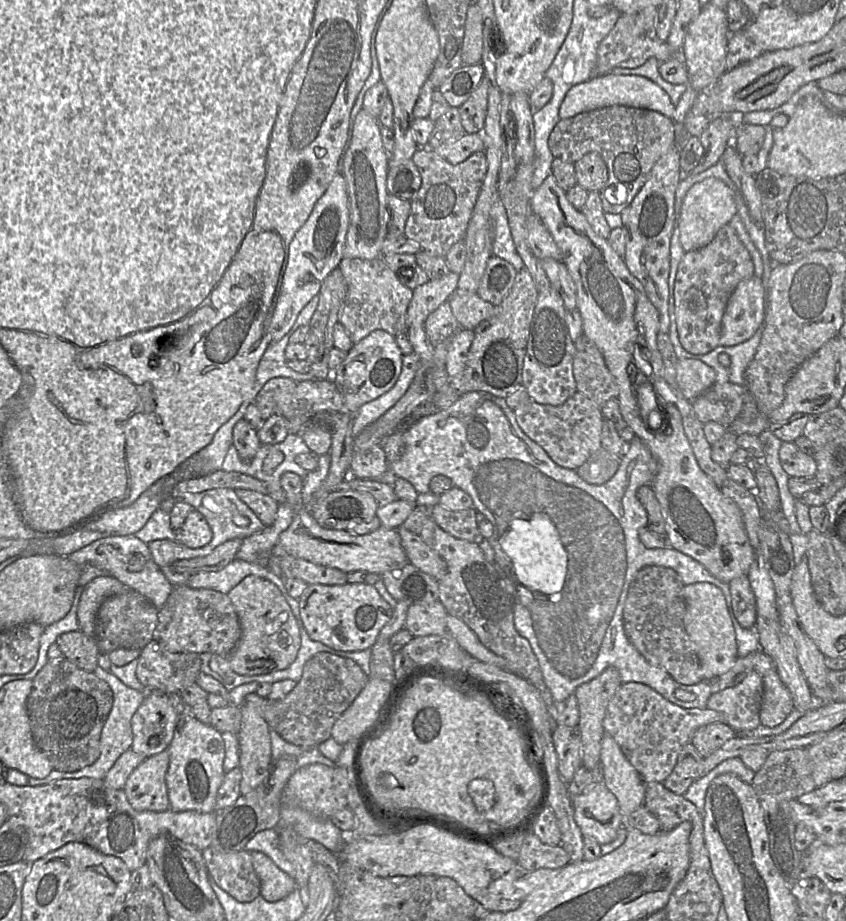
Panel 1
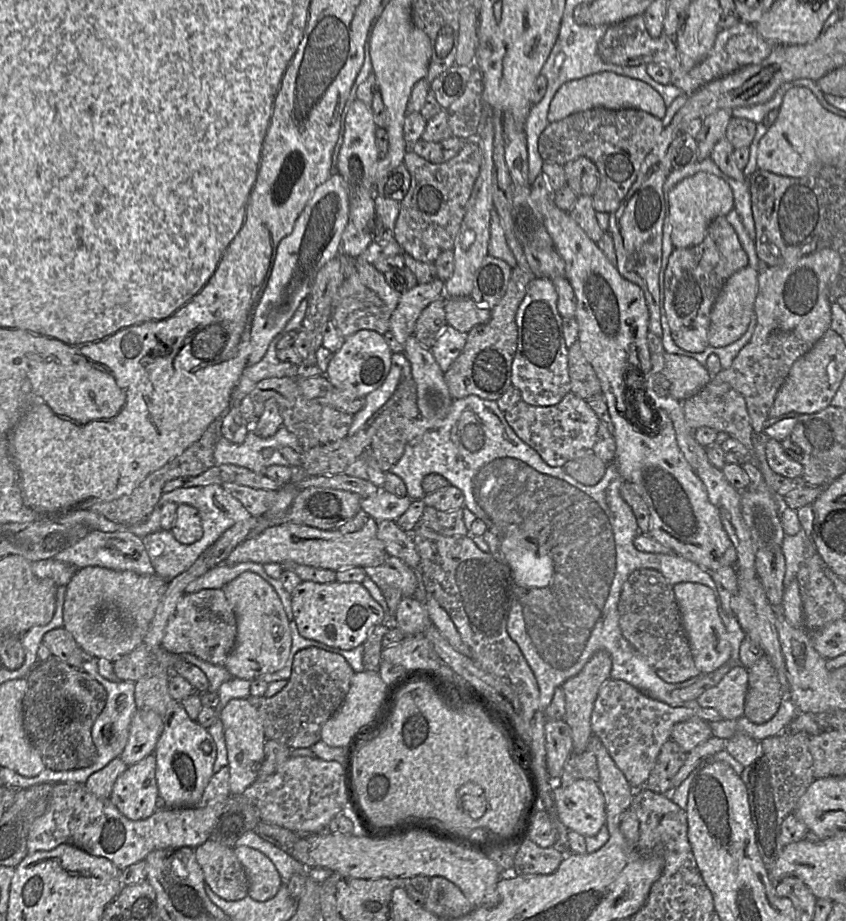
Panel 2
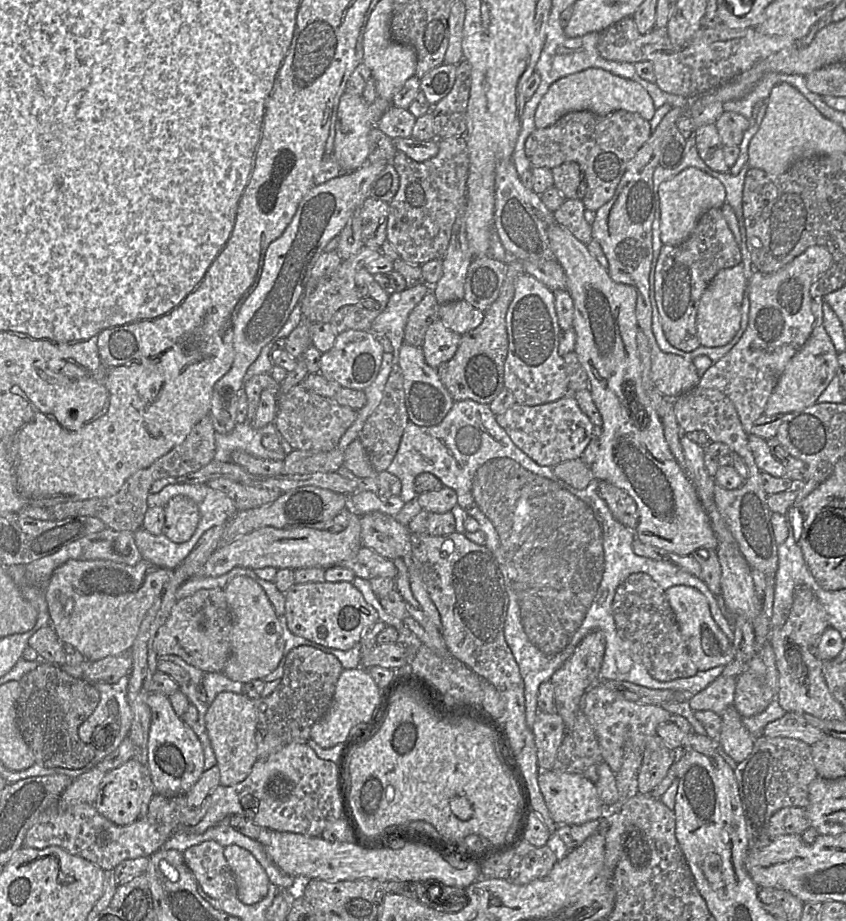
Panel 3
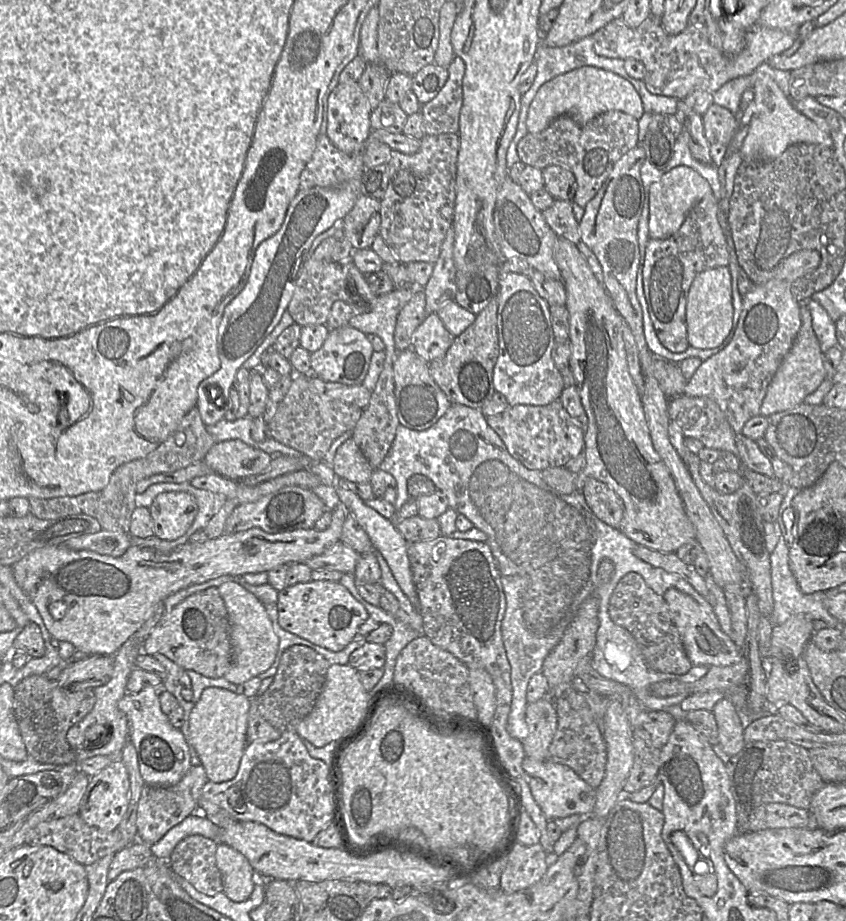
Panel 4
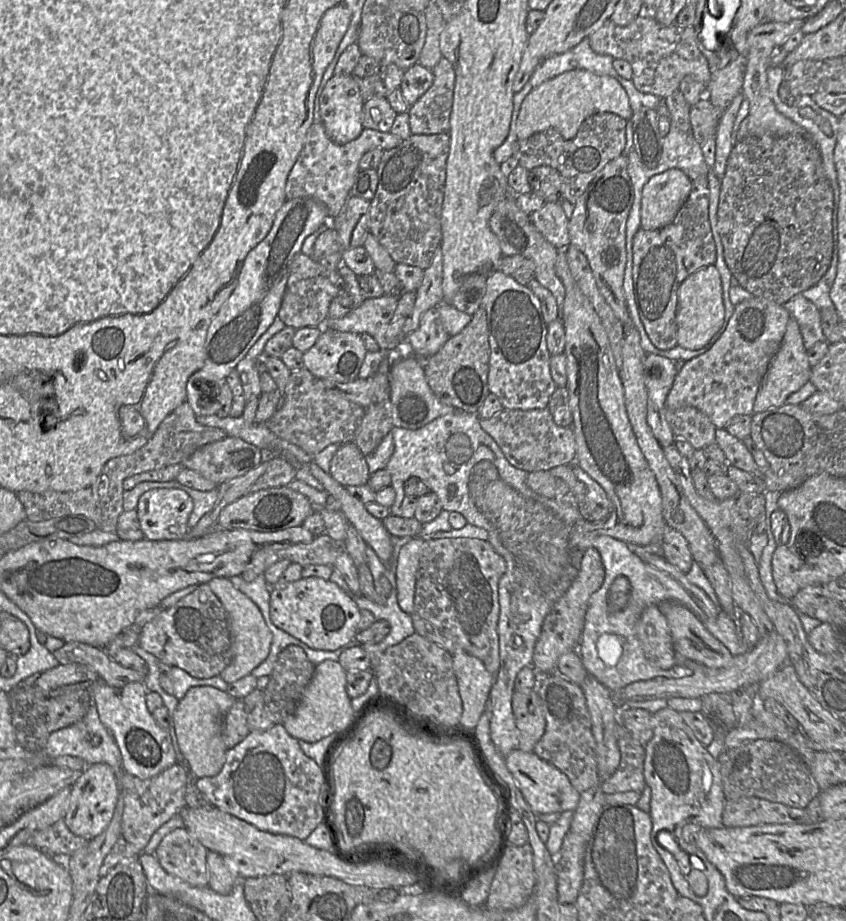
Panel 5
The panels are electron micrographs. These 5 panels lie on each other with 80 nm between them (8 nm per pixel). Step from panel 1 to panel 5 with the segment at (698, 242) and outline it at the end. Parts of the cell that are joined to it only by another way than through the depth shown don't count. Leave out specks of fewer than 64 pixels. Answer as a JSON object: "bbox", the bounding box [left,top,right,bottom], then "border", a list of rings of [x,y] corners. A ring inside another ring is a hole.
{"bbox":[641,168,692,230],"border":[[[673,168],[652,177],[641,193],[641,228],[658,230],[675,219],[692,189],[692,180]]]}

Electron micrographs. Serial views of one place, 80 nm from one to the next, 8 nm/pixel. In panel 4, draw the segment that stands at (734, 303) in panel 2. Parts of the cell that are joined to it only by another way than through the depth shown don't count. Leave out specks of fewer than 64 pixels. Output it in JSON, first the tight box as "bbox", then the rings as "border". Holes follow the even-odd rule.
{"bbox":[686,267,733,349],"border":[[[728,267],[699,273],[689,290],[686,323],[690,347],[712,349],[721,346],[733,328],[732,276]]]}

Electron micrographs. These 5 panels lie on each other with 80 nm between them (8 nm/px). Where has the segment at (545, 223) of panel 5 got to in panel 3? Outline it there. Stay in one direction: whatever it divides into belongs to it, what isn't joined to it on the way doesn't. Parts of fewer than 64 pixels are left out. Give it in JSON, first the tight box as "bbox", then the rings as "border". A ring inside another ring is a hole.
{"bbox":[553,199,593,244],"border":[[[570,199],[553,212],[553,217],[556,223],[567,229],[576,239],[588,244],[593,240],[592,227],[584,218],[585,210],[581,199]]]}

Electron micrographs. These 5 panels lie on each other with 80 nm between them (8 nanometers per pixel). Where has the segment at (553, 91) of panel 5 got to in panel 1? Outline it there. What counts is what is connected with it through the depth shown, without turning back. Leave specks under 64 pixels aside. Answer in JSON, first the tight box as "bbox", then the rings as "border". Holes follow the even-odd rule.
{"bbox":[559,73,675,120],"border":[[[608,73],[593,77],[588,81],[571,87],[560,106],[559,117],[560,120],[571,118],[580,113],[610,106],[648,109],[670,119],[673,119],[675,112],[675,105],[672,103],[669,95],[652,80],[642,76],[614,75]]]}

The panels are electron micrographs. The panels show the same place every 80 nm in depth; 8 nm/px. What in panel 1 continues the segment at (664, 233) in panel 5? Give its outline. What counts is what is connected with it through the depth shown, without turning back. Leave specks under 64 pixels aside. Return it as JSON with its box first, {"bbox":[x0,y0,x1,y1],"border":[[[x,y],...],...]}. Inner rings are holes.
{"bbox":[671,224,755,355],"border":[[[730,224],[723,226],[708,245],[685,252],[675,274],[671,296],[674,303],[678,338],[681,346],[687,352],[703,355],[720,346],[722,318],[729,297],[740,282],[754,275],[755,267],[751,255]]]}

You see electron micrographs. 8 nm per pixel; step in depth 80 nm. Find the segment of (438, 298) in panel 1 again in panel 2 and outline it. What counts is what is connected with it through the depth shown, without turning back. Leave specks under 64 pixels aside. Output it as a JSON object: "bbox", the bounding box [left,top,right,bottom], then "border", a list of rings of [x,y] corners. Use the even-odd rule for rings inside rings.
{"bbox":[389,279,444,345],"border":[[[435,279],[418,284],[401,294],[389,321],[390,332],[399,343],[404,345],[408,336],[413,334],[415,323],[423,309],[435,299],[444,296],[444,282]]]}

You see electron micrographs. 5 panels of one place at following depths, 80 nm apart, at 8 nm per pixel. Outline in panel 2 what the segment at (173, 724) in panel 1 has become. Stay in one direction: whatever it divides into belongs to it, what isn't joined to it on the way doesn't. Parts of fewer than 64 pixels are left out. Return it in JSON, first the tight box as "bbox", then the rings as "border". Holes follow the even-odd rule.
{"bbox":[120,709,164,766],"border":[[[137,709],[120,759],[130,766],[153,754],[163,729],[164,720],[161,715],[153,710]]]}

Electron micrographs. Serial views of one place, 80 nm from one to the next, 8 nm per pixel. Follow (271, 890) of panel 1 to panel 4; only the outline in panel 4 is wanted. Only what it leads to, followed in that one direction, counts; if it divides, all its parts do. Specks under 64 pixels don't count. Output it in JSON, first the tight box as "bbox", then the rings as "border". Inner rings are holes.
{"bbox":[216,844,258,902],"border":[[[218,844],[216,865],[222,876],[223,893],[234,902],[247,900],[258,881],[247,858],[229,845]]]}

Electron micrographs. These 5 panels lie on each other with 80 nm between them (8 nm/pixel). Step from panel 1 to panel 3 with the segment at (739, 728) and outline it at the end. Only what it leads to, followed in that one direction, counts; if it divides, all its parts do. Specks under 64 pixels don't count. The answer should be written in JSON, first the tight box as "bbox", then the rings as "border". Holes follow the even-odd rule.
{"bbox":[689,676,737,715],"border":[[[719,676],[713,683],[689,700],[693,711],[710,710],[718,715],[734,705],[737,677]]]}

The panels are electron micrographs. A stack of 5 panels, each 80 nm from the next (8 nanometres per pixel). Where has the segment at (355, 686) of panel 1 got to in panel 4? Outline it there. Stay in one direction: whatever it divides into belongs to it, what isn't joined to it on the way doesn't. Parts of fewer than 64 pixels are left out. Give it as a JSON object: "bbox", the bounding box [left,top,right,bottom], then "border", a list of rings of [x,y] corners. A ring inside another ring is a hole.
{"bbox":[257,645,330,731],"border":[[[293,645],[287,648],[281,656],[271,686],[265,693],[257,696],[262,717],[280,731],[294,730],[295,725],[313,710],[330,666],[329,661],[309,647]]]}

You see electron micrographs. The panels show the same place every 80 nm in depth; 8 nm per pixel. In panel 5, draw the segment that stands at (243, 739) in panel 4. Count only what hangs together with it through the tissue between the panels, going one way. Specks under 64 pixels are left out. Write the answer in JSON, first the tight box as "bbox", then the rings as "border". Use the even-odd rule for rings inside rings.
{"bbox":[170,687,237,778],"border":[[[213,687],[191,688],[181,698],[171,714],[170,736],[178,757],[194,778],[216,776],[225,763],[227,749],[221,737],[221,720],[237,699]]]}

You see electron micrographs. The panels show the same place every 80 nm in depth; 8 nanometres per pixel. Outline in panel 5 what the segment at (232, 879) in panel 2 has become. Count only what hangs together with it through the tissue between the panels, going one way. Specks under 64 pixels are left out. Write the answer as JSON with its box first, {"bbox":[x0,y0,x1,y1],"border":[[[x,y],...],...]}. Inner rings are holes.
{"bbox":[153,829,208,887],"border":[[[185,829],[167,834],[153,854],[168,873],[194,887],[207,887],[208,850]]]}

